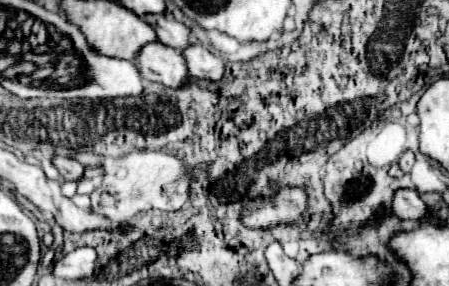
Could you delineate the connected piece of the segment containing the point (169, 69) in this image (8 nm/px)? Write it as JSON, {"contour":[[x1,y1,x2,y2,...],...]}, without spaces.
{"contour":[[151,42,143,46,137,60,143,70,143,78,149,82,159,82,167,88,183,88,191,82,185,56,179,50,171,50,161,42]]}

